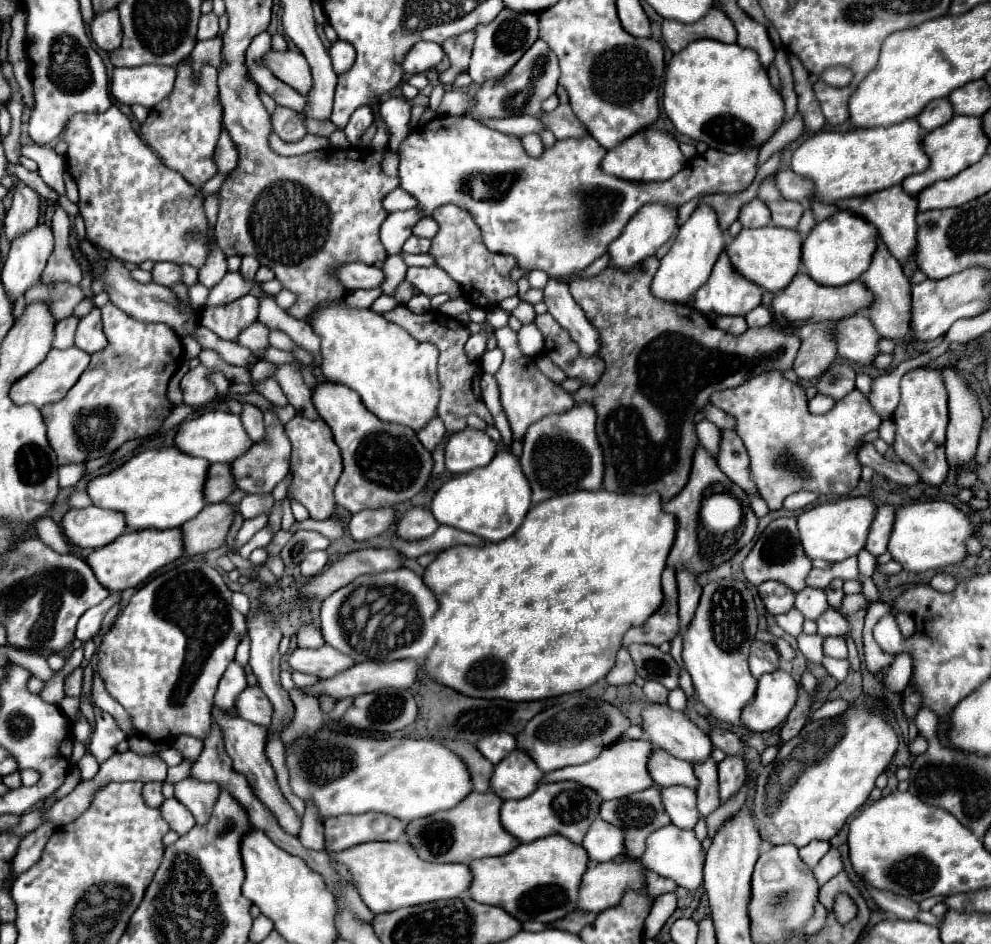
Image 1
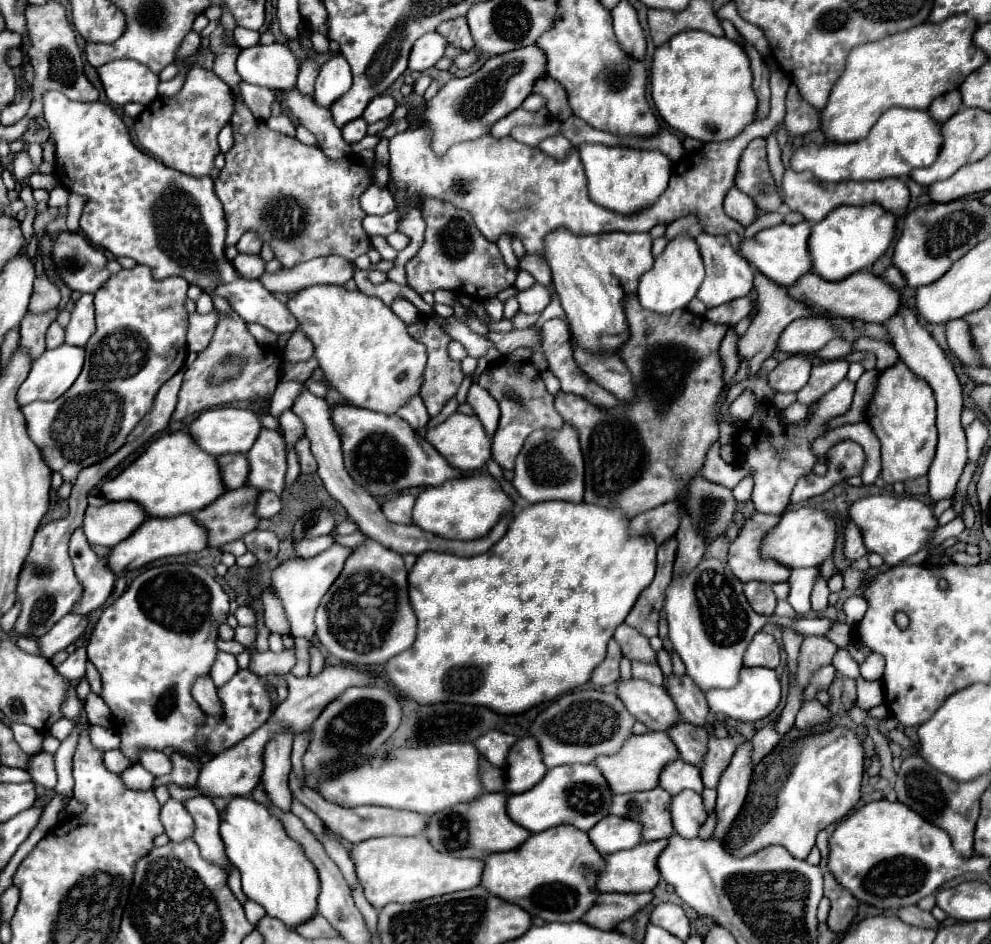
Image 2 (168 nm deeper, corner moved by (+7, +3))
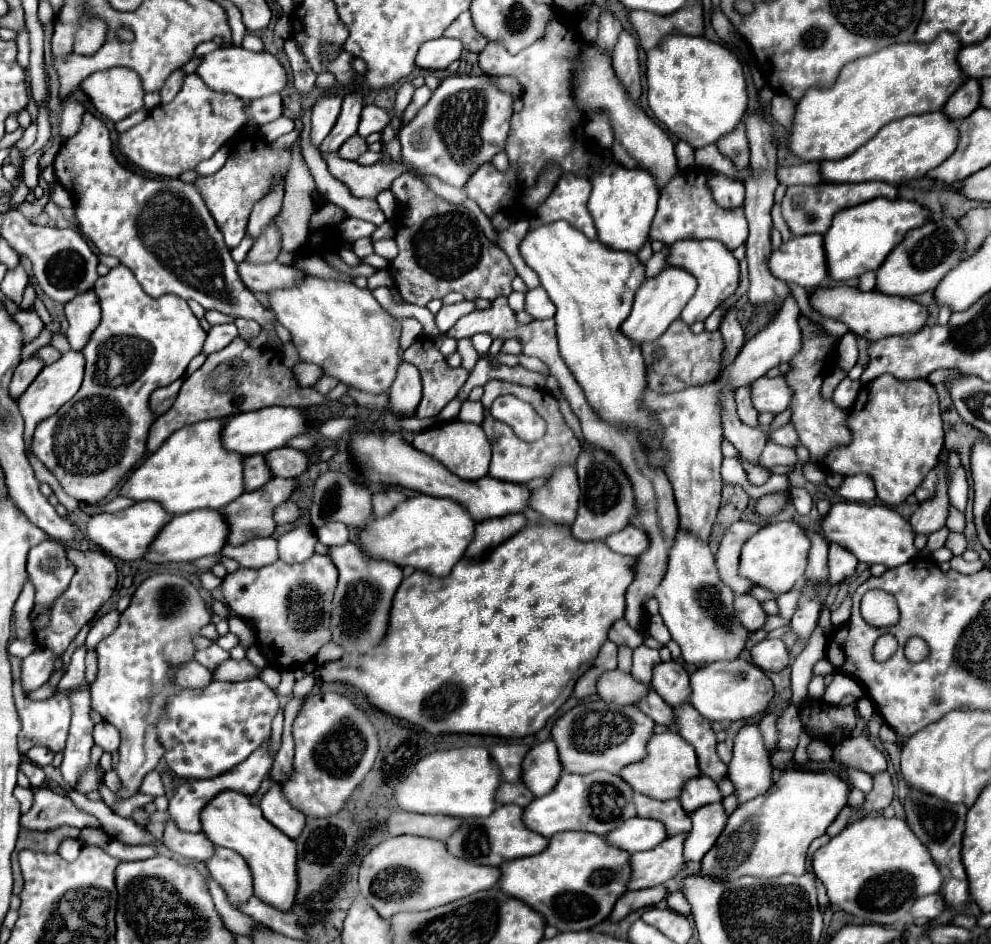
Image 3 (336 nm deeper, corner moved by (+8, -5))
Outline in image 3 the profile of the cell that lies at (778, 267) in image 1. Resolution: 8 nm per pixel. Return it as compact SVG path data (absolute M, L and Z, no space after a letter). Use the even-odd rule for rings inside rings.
M802 235L792 237L782 243L780 249L772 251L770 271L786 281L796 283L804 289L818 287L828 277L824 237L822 235Z

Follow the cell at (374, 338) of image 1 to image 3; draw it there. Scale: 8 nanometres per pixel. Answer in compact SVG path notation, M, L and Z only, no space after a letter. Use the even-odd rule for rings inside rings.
M306 275L294 287L270 291L268 303L290 331L302 361L318 363L326 375L366 393L390 389L400 363L400 321L382 309L370 289L358 289L352 281Z

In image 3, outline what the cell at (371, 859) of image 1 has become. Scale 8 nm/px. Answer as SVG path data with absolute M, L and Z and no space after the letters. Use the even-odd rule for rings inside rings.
M400 835L388 837L364 857L358 883L360 895L380 913L380 917L390 919L400 911L426 911L490 889L498 883L500 875L502 873L498 867L470 865L468 861L450 855L444 841Z

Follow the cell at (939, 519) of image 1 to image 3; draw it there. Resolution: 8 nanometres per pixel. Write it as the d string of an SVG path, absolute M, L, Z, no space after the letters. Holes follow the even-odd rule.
M840 501L830 507L830 511L822 517L820 525L828 543L844 545L846 551L850 551L858 561L868 563L868 565L882 563L888 569L892 569L892 567L912 561L918 555L916 547L912 545L914 531L910 523L886 505Z

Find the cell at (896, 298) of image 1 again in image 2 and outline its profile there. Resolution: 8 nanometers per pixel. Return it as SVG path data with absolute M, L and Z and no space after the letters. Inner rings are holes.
M901 303L899 311L889 317L885 323L887 327L887 339L895 347L895 351L901 355L901 361L919 377L923 377L935 397L937 397L937 431L939 431L939 443L937 443L937 455L929 469L929 495L933 501L953 497L957 481L961 477L961 471L967 463L967 437L965 429L961 425L961 411L963 411L963 387L961 381L947 359L945 351L937 345L937 341L927 333L927 329L917 321L915 313L909 309L907 303Z

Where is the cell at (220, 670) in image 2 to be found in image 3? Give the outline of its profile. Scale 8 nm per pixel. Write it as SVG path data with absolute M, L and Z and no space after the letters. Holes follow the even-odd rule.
M212 641L212 645L210 645L210 647L206 647L206 649L202 649L202 651L196 651L196 653L194 653L194 659L196 659L198 663L202 663L204 667L208 667L210 671L212 671L218 663L222 663L226 657L230 657L230 655L228 655L228 651L224 651L222 647L218 647L218 645L216 645L216 641Z

